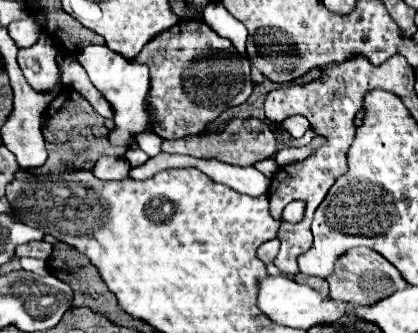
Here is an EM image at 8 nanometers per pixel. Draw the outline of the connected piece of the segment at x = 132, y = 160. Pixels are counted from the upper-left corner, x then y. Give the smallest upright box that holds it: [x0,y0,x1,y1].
[124,148,148,166]

